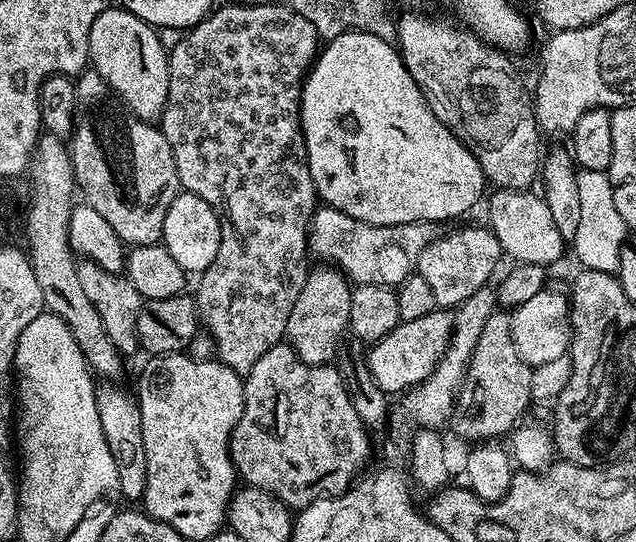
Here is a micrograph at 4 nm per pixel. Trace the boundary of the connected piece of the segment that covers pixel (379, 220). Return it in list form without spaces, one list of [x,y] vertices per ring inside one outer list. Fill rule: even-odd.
[[[349,30],[338,38],[330,38],[320,47],[313,60],[305,81],[301,87],[301,131],[305,137],[305,158],[311,168],[311,180],[317,189],[317,197],[326,206],[333,206],[347,216],[355,216],[355,220],[363,220],[367,224],[411,224],[412,222],[432,222],[442,224],[448,218],[461,218],[487,190],[485,173],[479,168],[479,160],[471,156],[471,152],[447,127],[431,112],[419,84],[407,72],[405,62],[401,59],[398,47],[392,42],[380,39],[379,36],[363,30]]]

